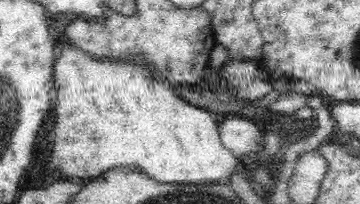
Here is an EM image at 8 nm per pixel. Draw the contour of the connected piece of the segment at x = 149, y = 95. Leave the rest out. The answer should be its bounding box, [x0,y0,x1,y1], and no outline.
[37,45,239,184]

